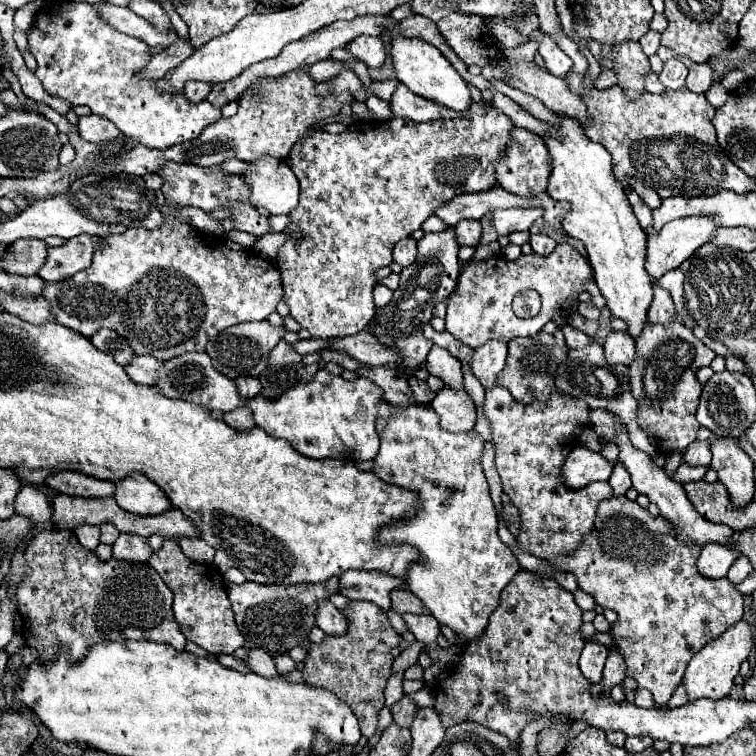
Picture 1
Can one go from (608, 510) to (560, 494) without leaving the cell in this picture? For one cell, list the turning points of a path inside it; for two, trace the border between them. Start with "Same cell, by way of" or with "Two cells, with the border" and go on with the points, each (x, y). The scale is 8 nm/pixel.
Two cells, with the border (546, 561), (558, 555), (574, 553), (577, 546), (581, 545), (584, 535), (593, 529), (598, 505), (603, 500), (612, 498), (614, 495)

